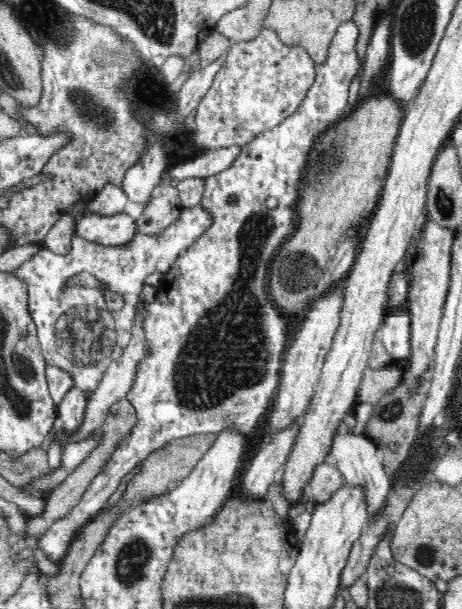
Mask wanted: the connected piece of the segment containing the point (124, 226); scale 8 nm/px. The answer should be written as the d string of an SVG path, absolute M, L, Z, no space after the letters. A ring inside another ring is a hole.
M86 213L76 220L76 236L84 236L84 239L103 245L127 245L136 234L136 221L126 213L114 216Z

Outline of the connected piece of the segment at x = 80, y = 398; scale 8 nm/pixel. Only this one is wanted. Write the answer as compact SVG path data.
M72 387L57 405L57 420L66 435L71 435L83 421L88 395L80 387Z

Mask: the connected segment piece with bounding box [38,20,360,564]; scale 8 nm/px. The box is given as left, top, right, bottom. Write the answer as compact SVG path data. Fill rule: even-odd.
M352 20L343 22L336 30L327 60L315 66L316 82L310 86L298 111L273 130L258 134L252 142L242 147L240 156L227 170L205 177L201 206L212 216L212 224L178 255L172 268L163 273L163 278L156 286L157 295L153 303L147 306L144 329L152 354L144 360L139 376L126 396L136 411L135 424L105 459L104 466L94 476L94 480L87 483L80 502L74 504L68 514L54 521L47 528L48 532L38 538L38 548L54 564L66 557L79 530L104 508L108 498L116 492L120 480L151 452L184 436L210 432L218 434L224 429L238 429L246 434L264 422L273 391L277 390L277 380L281 374L280 358L292 335L288 329L289 316L277 312L265 292L269 262L281 242L294 230L296 215L293 214L293 206L301 172L306 166L306 156L313 150L314 140L324 135L348 106L350 85L354 76L360 72L356 42L358 27ZM230 196L237 198L235 205L228 203ZM268 198L276 198L278 206L268 208Z

